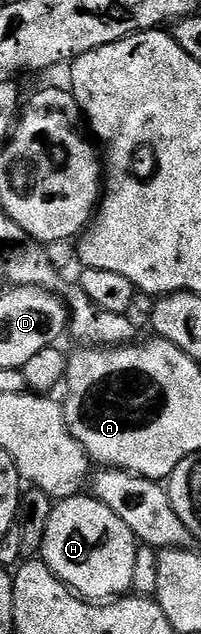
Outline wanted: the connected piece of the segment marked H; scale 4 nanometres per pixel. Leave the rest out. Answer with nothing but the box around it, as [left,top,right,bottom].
[39,495,138,602]

